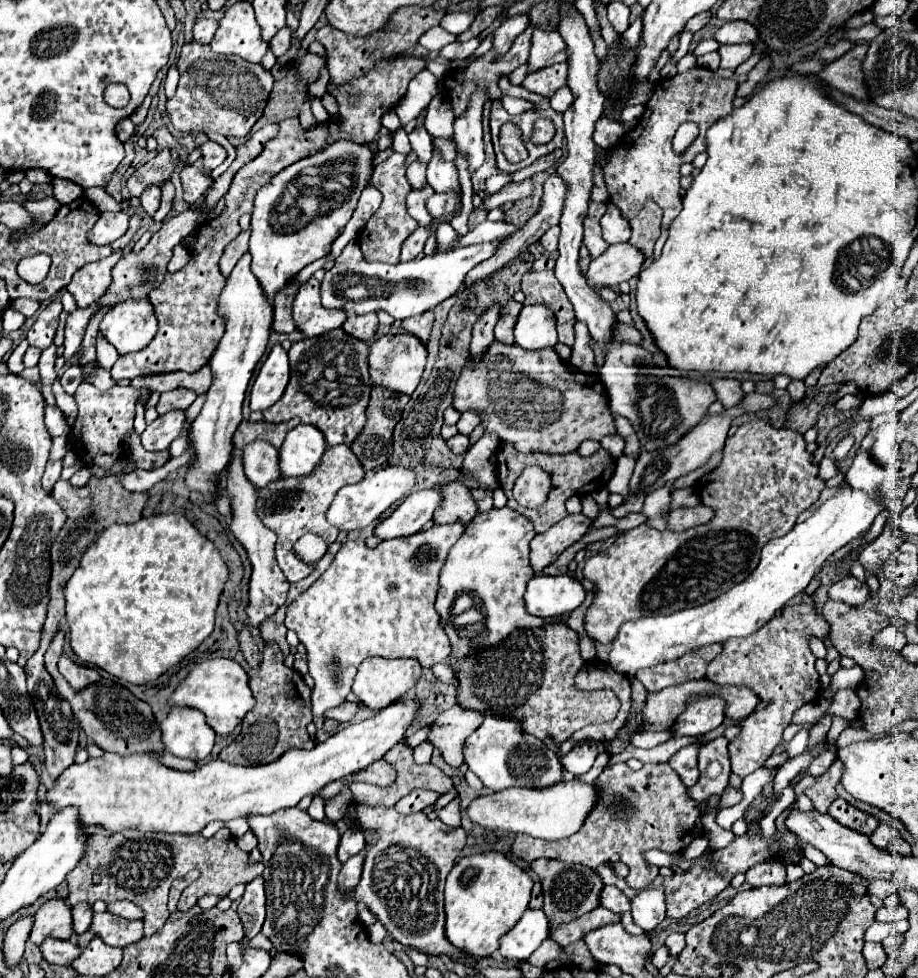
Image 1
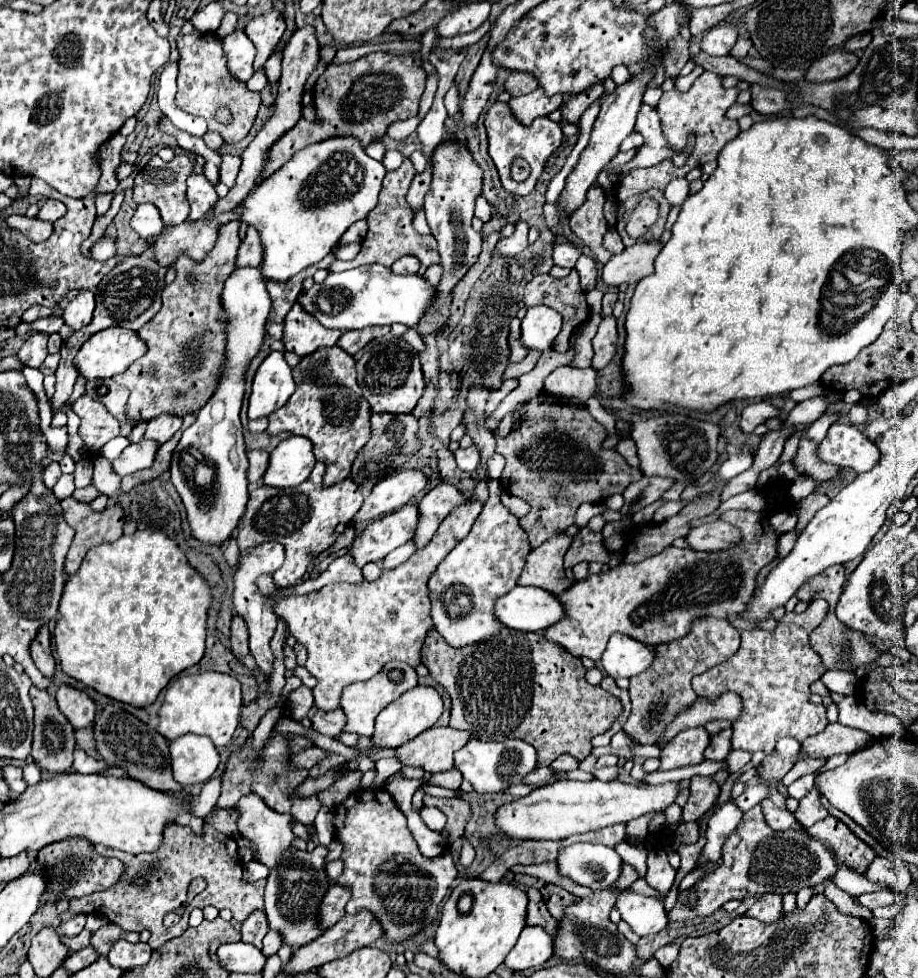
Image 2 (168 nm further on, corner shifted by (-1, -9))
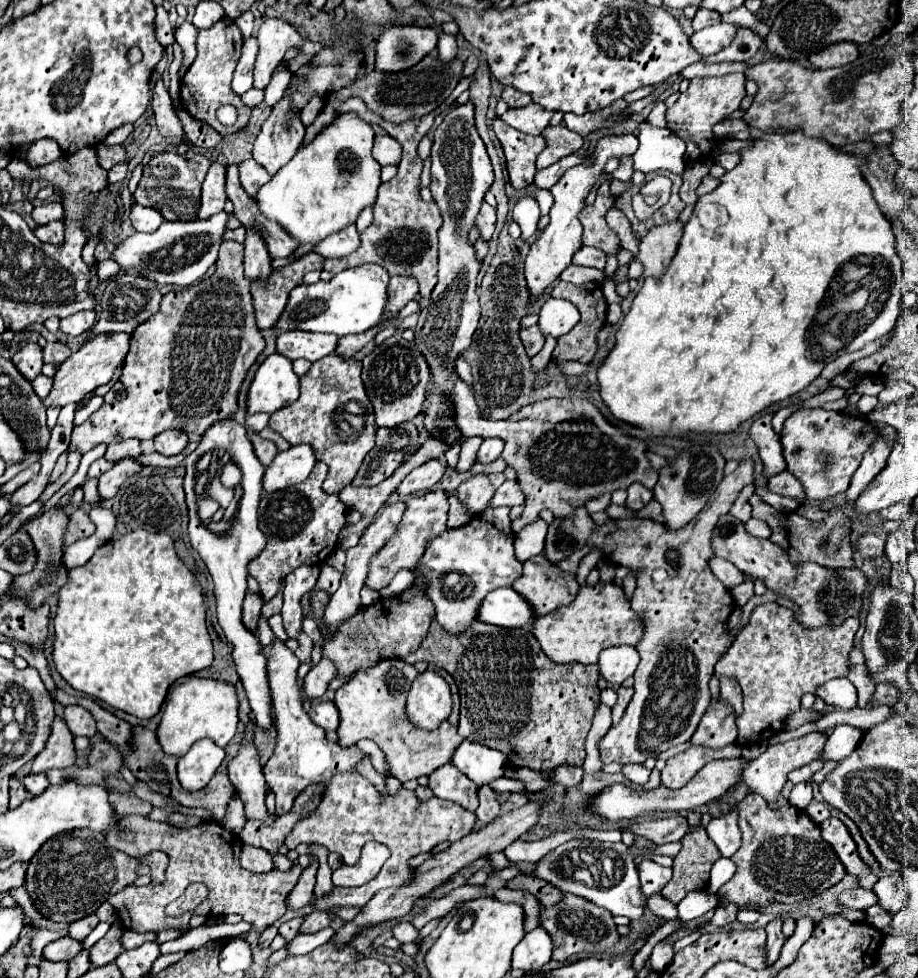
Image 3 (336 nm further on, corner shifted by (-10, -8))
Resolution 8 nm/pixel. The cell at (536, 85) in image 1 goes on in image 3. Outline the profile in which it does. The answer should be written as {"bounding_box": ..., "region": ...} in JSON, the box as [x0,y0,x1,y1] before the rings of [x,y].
{"bounding_box":[500,104,554,136],"region":[[[528,104],[524,108],[512,108],[508,112],[504,112],[500,116],[500,120],[504,120],[508,126],[524,132],[524,134],[530,134],[530,136],[540,136],[542,130],[550,124],[550,118],[552,118],[554,112],[546,112],[542,110],[538,104]]]}

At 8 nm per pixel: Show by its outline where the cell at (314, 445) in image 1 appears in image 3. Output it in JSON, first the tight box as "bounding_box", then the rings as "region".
{"bounding_box":[262,444,316,492],"region":[[[306,444],[292,446],[284,452],[278,452],[272,464],[264,470],[262,490],[276,492],[276,490],[284,490],[288,486],[300,484],[302,480],[308,478],[314,464],[316,464],[314,450],[308,448]]]}

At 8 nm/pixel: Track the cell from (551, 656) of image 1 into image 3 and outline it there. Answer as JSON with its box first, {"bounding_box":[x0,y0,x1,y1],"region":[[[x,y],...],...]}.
{"bounding_box":[402,620,600,776],"region":[[[432,620],[428,636],[422,640],[420,650],[402,658],[408,664],[424,660],[444,668],[458,686],[462,698],[458,732],[470,742],[500,750],[508,756],[508,768],[530,768],[552,776],[558,766],[582,766],[584,762],[584,738],[592,726],[592,718],[600,704],[598,666],[582,664],[554,664],[540,648],[532,634],[524,634],[522,628],[500,628],[484,622],[472,622],[468,630],[460,634],[446,632],[436,620]]]}

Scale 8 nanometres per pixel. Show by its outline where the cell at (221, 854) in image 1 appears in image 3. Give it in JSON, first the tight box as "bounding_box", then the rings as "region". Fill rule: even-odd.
{"bounding_box":[108,816,300,932],"region":[[[126,816],[120,818],[120,828],[128,828],[134,834],[134,840],[128,842],[122,836],[116,836],[116,832],[108,832],[108,844],[126,852],[130,857],[144,856],[150,852],[160,850],[168,854],[168,868],[166,878],[160,884],[148,884],[148,886],[128,886],[108,898],[108,902],[114,906],[118,920],[132,932],[160,932],[164,928],[172,926],[186,926],[192,914],[202,914],[206,918],[212,916],[228,916],[228,914],[240,914],[246,922],[250,922],[258,932],[272,926],[280,916],[286,912],[284,896],[288,896],[288,890],[296,886],[296,880],[300,878],[300,866],[294,864],[290,872],[272,870],[268,874],[252,874],[244,870],[238,862],[240,858],[240,838],[232,832],[226,832],[218,822],[206,820],[196,828],[174,828],[164,822],[152,822],[144,816]],[[192,882],[204,882],[208,888],[208,898],[192,912],[186,912],[182,916],[166,916],[164,908],[168,902],[176,900],[188,884]]]}

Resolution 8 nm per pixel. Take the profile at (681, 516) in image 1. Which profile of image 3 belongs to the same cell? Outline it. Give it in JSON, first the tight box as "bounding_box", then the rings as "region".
{"bounding_box":[712,514,868,628],"region":[[[724,514],[720,518],[720,522],[714,530],[712,548],[714,548],[716,556],[730,560],[746,576],[750,576],[754,580],[762,580],[768,590],[798,604],[800,612],[796,614],[796,620],[800,624],[804,624],[804,628],[820,628],[820,626],[828,626],[828,624],[840,626],[846,618],[860,614],[862,596],[868,586],[868,580],[858,568],[832,570],[832,568],[824,568],[824,566],[812,564],[812,562],[794,564],[788,560],[786,550],[772,544],[770,540],[760,540],[760,538],[750,536],[744,530],[744,524],[730,514]]]}

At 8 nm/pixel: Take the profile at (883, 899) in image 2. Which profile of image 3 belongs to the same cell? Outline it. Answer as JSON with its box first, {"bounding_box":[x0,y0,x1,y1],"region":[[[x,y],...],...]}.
{"bounding_box":[838,888,876,910],"region":[[[852,888],[844,890],[838,896],[838,904],[842,908],[854,908],[854,910],[866,910],[876,904],[876,896],[872,890],[862,890],[862,888]]]}

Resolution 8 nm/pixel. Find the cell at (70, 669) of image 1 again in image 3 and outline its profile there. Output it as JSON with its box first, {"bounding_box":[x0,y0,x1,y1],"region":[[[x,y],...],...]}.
{"bounding_box":[64,706,96,738],"region":[[[66,706],[64,720],[66,720],[68,730],[74,736],[88,736],[90,738],[96,734],[96,720],[82,706]]]}

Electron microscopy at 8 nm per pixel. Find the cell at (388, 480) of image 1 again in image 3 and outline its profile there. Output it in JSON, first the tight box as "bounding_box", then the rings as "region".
{"bounding_box":[398,458,444,496],"region":[[[436,458],[424,462],[422,466],[414,468],[404,480],[402,484],[398,486],[398,494],[402,496],[408,496],[408,494],[416,494],[416,492],[422,492],[422,490],[430,490],[444,474],[444,464]]]}

